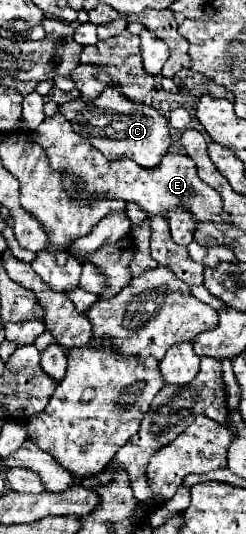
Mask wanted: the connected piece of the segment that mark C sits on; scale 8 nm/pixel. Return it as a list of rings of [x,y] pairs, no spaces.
[[[108,88],[96,102],[66,102],[60,108],[60,114],[72,124],[72,128],[90,140],[90,144],[100,150],[108,160],[120,160],[130,158],[142,168],[156,168],[162,160],[162,156],[168,152],[170,146],[170,128],[168,118],[158,114],[158,110],[134,104],[126,96],[122,96],[118,90]]]

